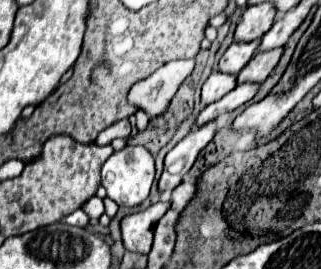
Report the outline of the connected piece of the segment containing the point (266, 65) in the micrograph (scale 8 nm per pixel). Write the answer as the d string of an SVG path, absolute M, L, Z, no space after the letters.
M273 48L267 52L255 52L255 56L249 60L249 64L237 74L237 84L243 82L265 82L265 78L271 74L271 70L277 66L279 58L283 56L285 48Z

